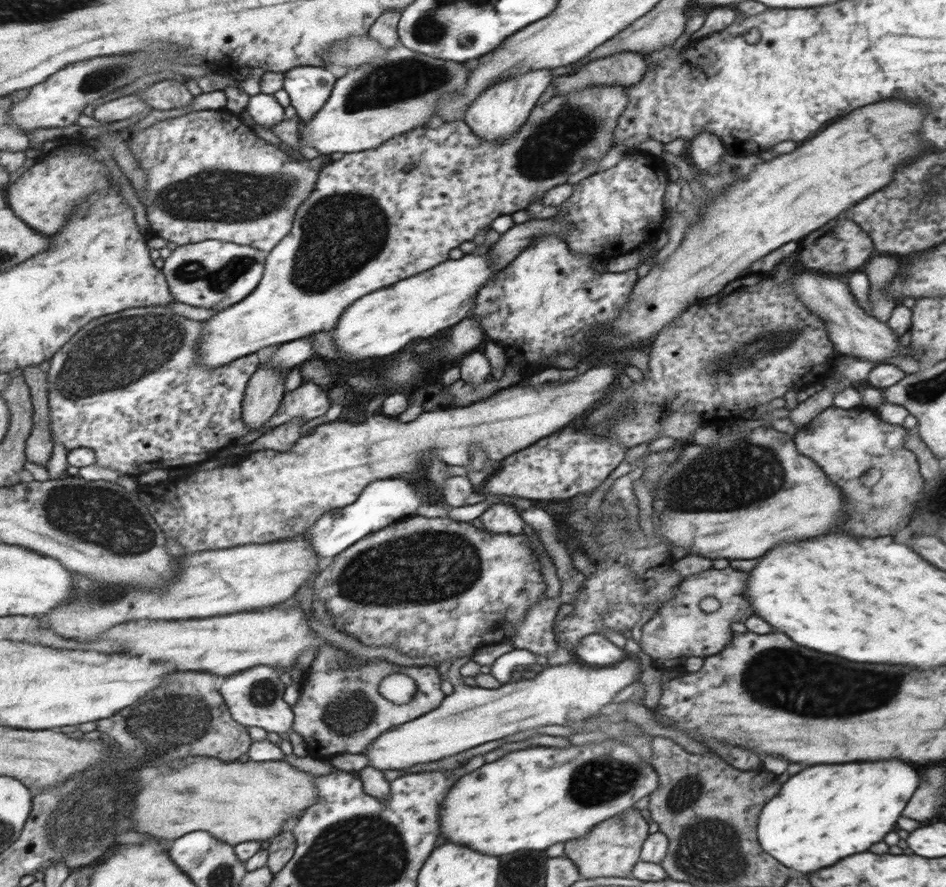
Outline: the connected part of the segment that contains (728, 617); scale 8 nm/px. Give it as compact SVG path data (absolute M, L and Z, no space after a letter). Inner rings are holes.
M726 567L724 570L705 570L690 575L682 580L680 592L663 606L658 608L656 614L642 627L640 641L641 651L652 657L657 664L666 664L666 668L676 668L680 658L690 656L706 657L717 655L732 642L730 624L732 622L745 622L746 616L754 614L750 612L750 604L742 596L744 582L749 582L748 571L734 570ZM712 600L718 600L720 606L710 606Z

